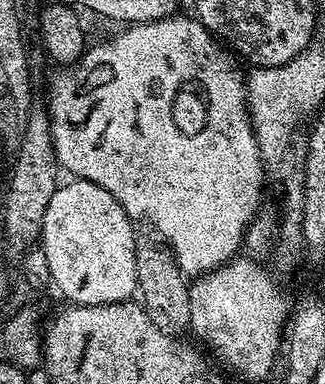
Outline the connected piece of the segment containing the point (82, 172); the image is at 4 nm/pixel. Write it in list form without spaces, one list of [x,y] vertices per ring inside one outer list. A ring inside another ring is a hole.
[[[171,16],[155,22],[127,25],[119,29],[122,31],[112,35],[107,42],[98,42],[91,50],[89,47],[77,61],[65,68],[58,68],[58,71],[51,76],[50,83],[46,86],[46,106],[50,109],[50,114],[48,113],[50,141],[57,165],[63,171],[66,169],[75,179],[100,184],[100,188],[110,192],[122,205],[132,223],[143,222],[144,225],[151,226],[163,238],[159,239],[174,255],[183,274],[201,276],[229,262],[243,249],[243,238],[249,222],[257,212],[258,206],[264,201],[264,195],[262,195],[264,159],[254,135],[254,125],[250,122],[250,112],[246,105],[246,84],[244,74],[238,71],[239,63],[232,57],[229,49],[223,48],[218,39],[202,27],[197,17],[178,17]],[[187,116],[192,116],[190,128],[182,122]]]

